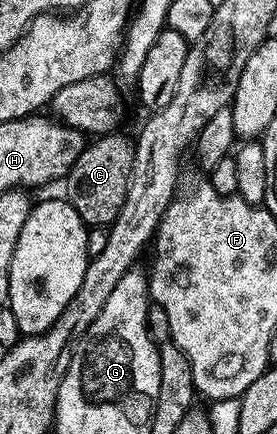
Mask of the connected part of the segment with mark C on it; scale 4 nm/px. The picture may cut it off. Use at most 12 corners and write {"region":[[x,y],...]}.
{"region":[[87,142],[65,198],[87,228],[113,223],[128,197],[135,144]]}

